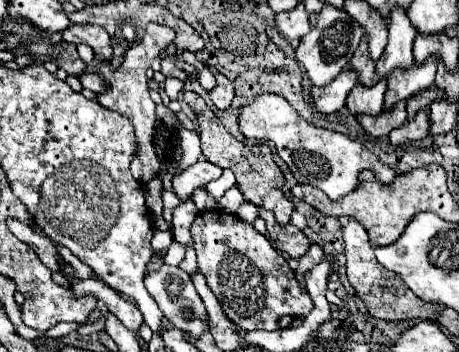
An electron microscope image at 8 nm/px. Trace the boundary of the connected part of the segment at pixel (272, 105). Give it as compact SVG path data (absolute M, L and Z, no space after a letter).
M261 93L249 105L239 107L239 129L245 139L257 139L261 143L271 141L299 183L321 189L333 201L355 189L355 183L359 183L357 175L363 169L371 169L381 183L391 183L395 177L395 171L383 165L365 145L349 139L343 133L307 123L283 97L273 93Z

